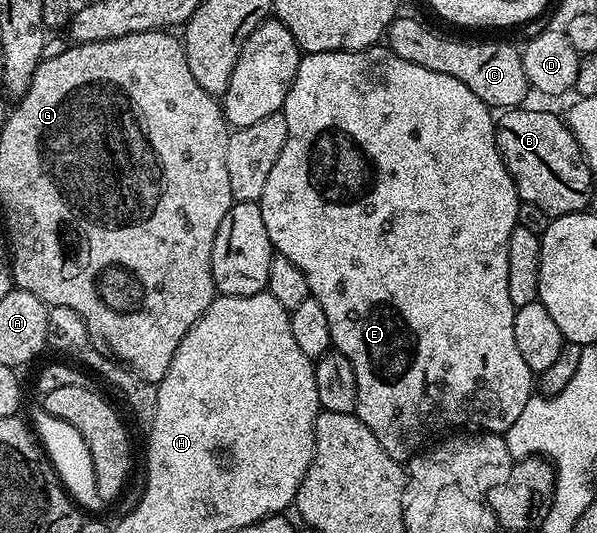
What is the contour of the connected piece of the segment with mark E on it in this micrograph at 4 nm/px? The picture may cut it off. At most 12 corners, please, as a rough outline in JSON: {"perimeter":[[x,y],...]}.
{"perimeter":[[302,54],[259,202],[405,465],[504,433],[494,112]]}

